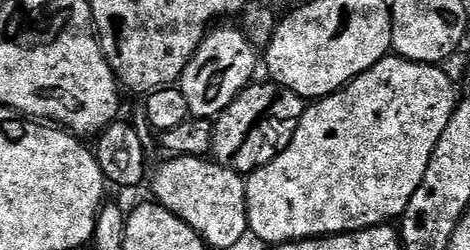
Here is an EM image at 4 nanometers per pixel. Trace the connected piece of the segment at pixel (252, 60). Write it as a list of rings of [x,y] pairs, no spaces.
[[[234,27],[211,28],[198,45],[194,57],[186,65],[178,80],[178,88],[187,100],[191,118],[213,120],[242,93],[253,77],[260,59],[257,48],[247,39],[245,32]]]

